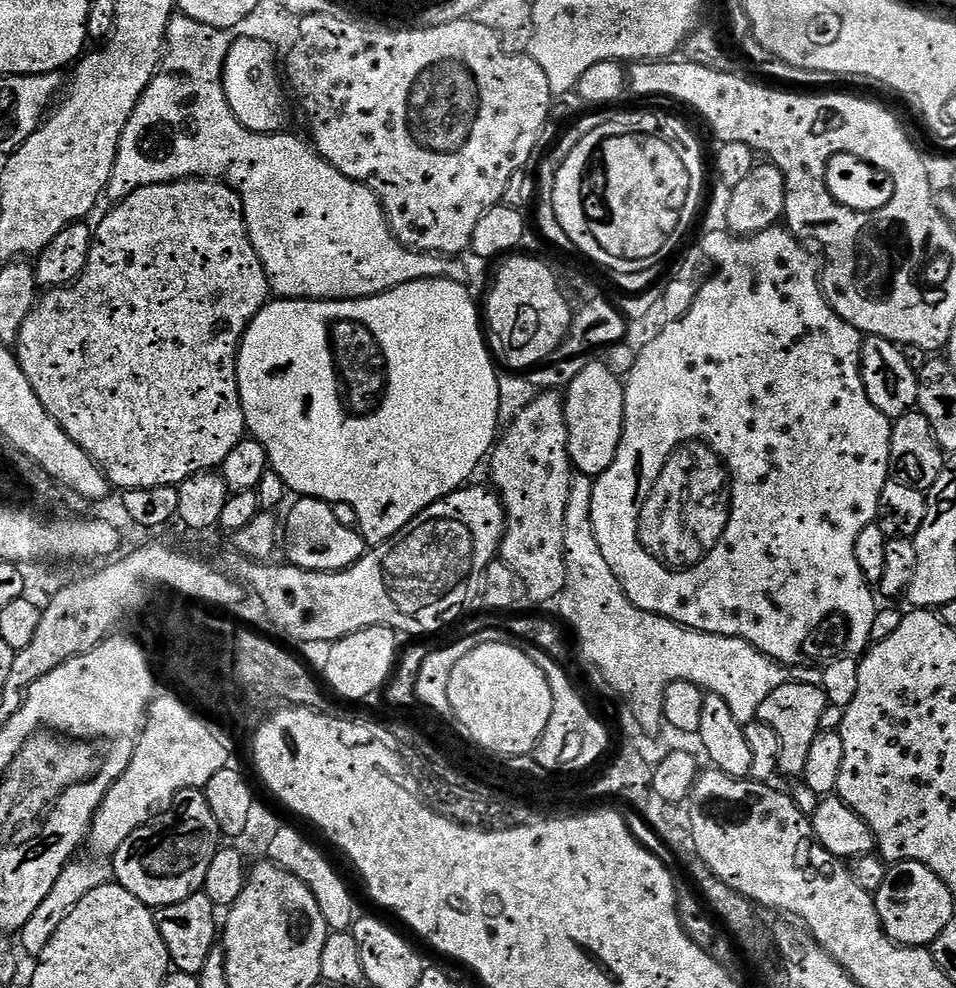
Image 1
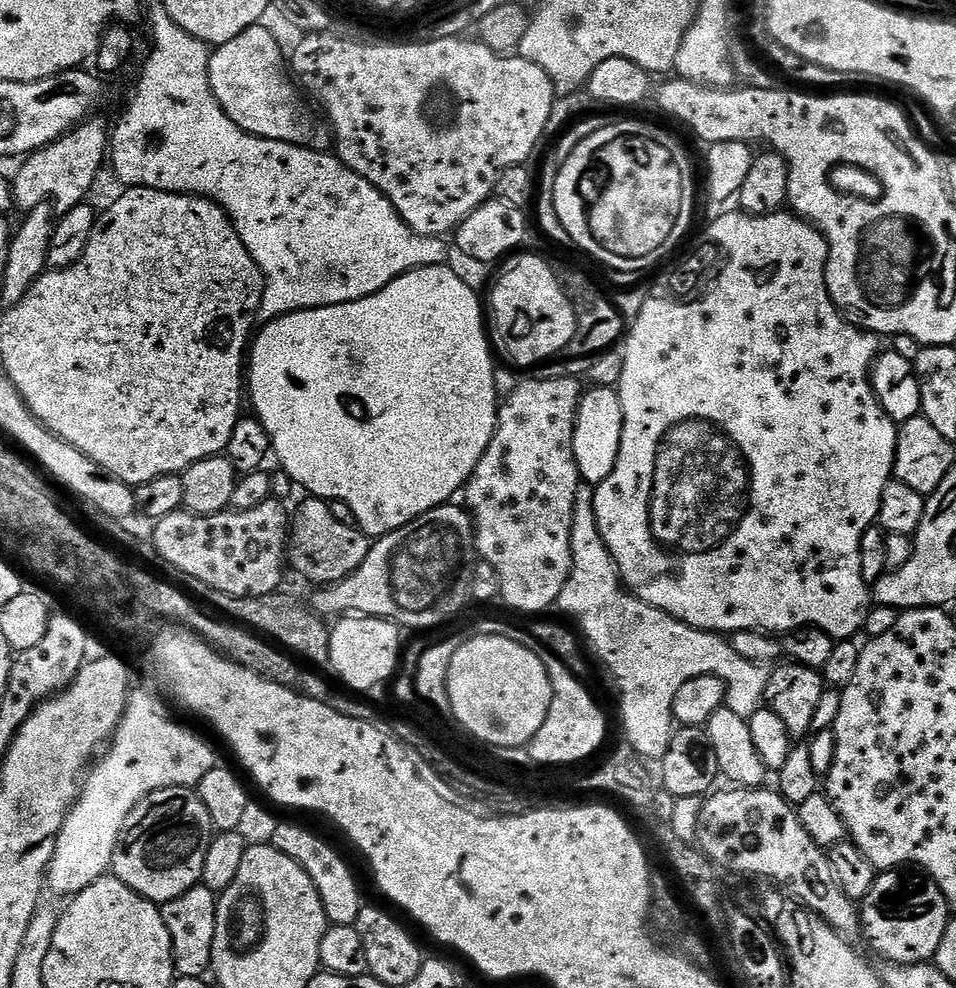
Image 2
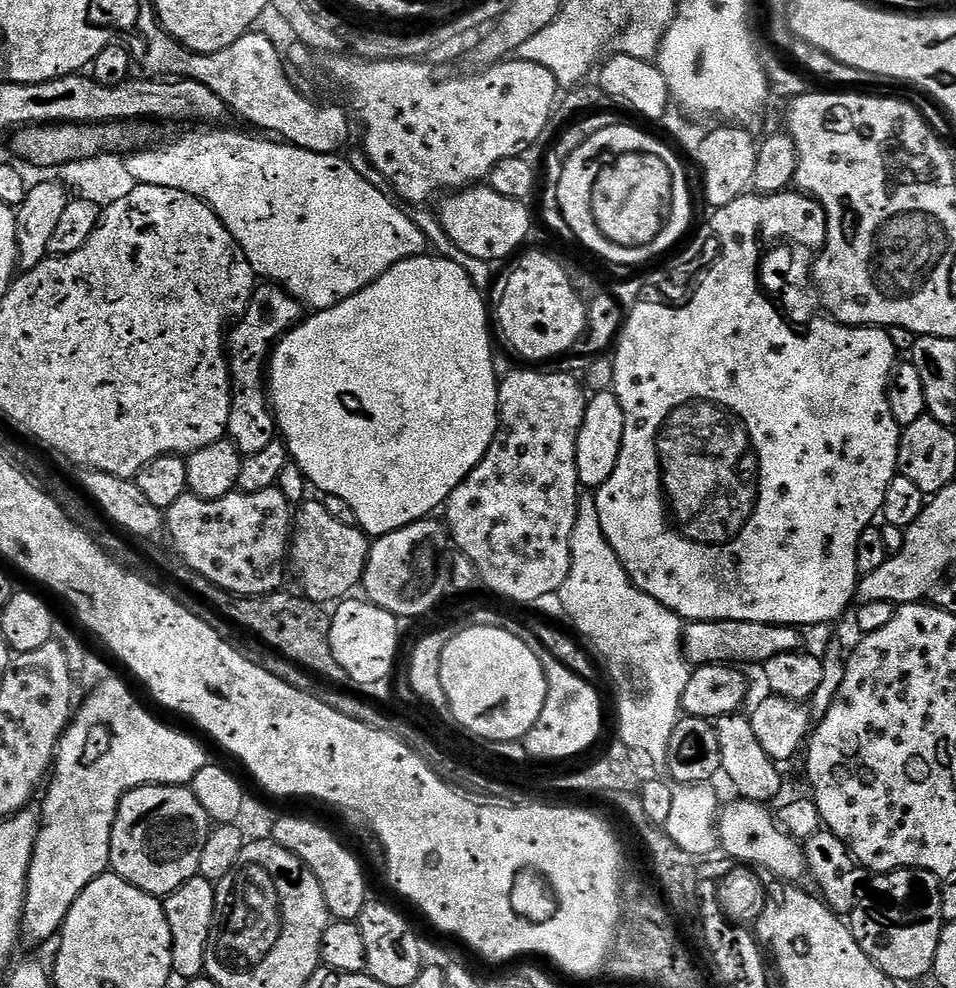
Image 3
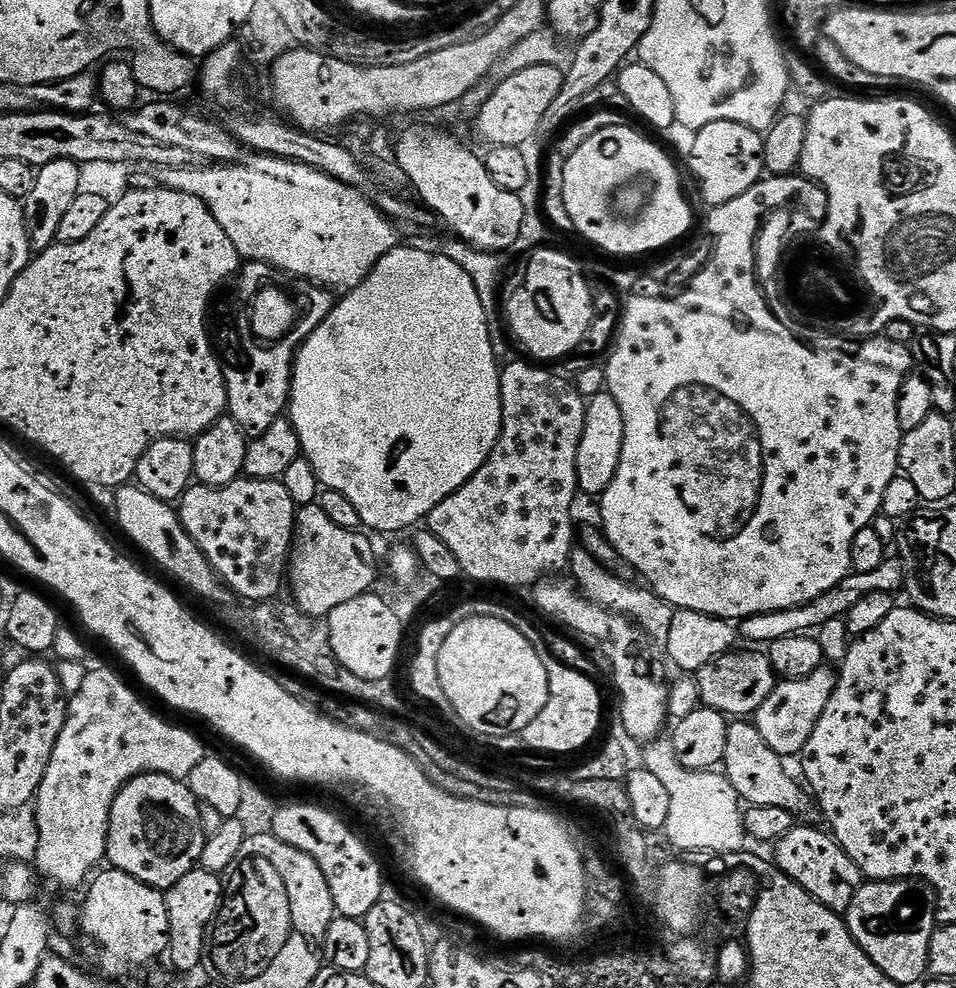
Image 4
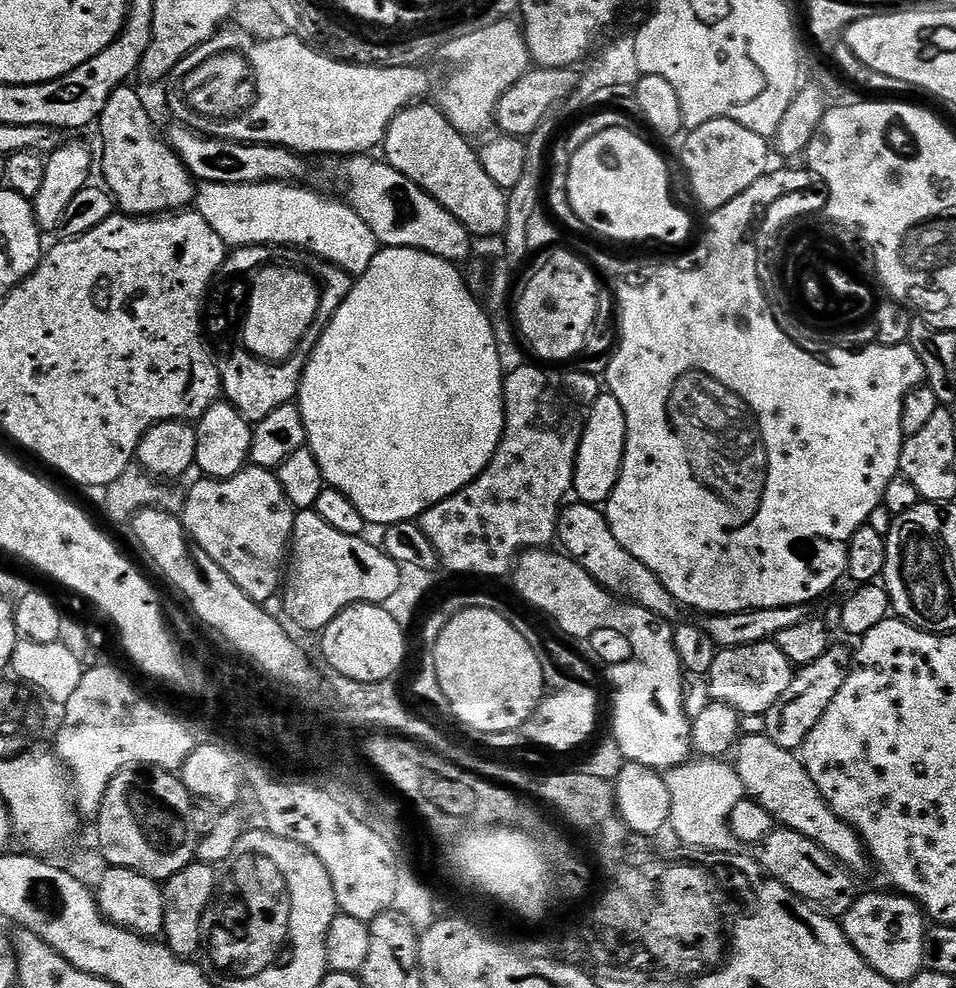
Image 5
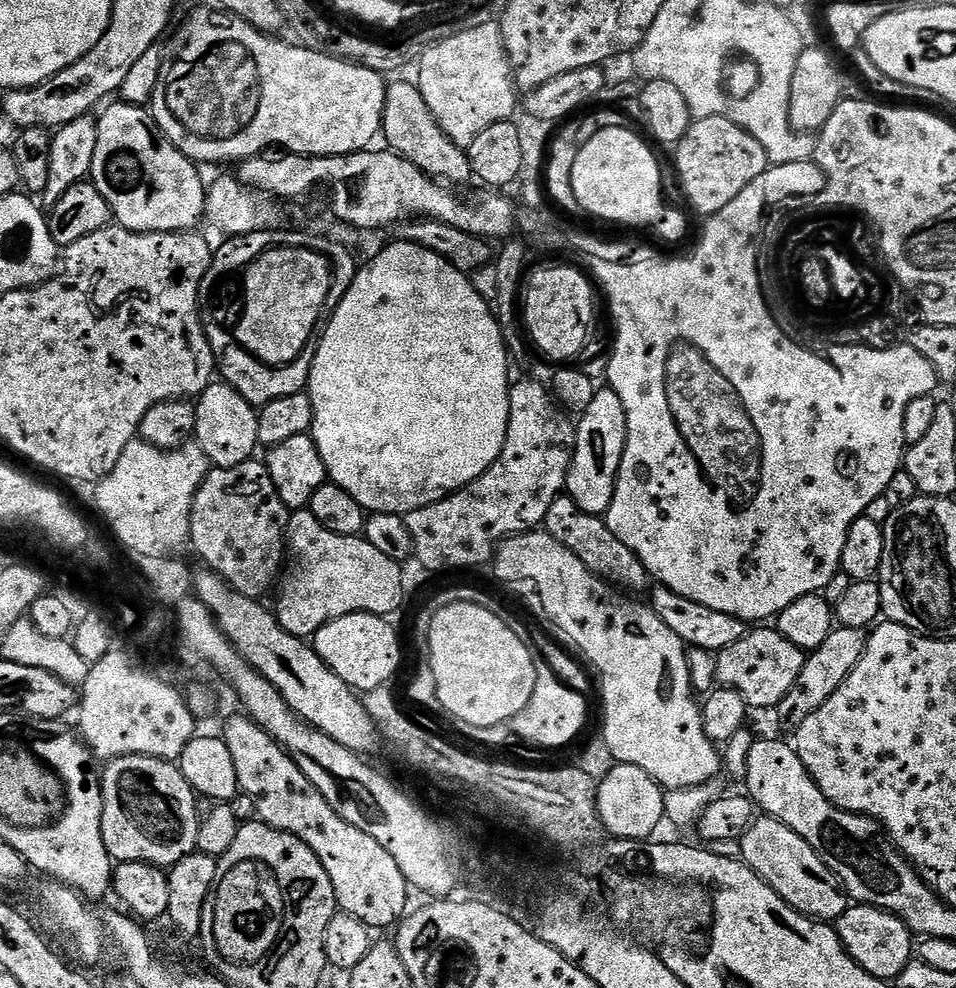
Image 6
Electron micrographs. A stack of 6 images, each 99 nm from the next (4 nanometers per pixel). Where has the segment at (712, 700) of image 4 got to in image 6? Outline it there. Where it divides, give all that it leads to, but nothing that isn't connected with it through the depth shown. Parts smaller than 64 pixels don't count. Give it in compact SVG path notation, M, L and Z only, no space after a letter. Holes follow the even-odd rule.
M756 626L747 632L734 646L726 646L726 650L715 653L716 679L725 688L732 688L748 704L749 709L775 709L794 682L798 682L798 674L802 674L802 666L806 653L794 646L794 642L782 638L772 626Z

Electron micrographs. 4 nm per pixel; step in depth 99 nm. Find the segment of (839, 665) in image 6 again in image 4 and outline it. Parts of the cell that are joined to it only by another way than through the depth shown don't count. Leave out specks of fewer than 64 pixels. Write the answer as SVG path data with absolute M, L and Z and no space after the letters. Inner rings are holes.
M825 666L814 670L814 674L808 674L806 678L797 680L781 679L775 690L758 706L754 723L758 734L762 734L762 742L774 750L774 754L785 758L799 757L800 751L810 742L810 734L814 734L814 726L818 726L818 718L826 710L826 702L836 689L838 672L835 667Z

